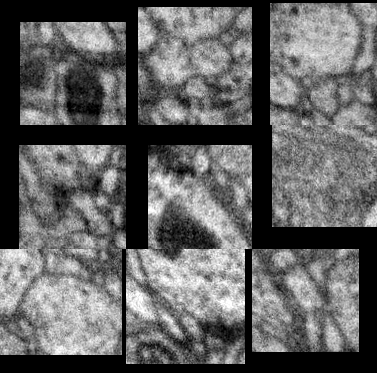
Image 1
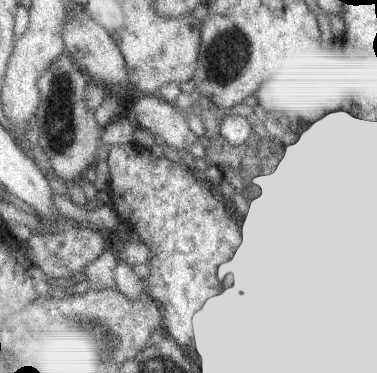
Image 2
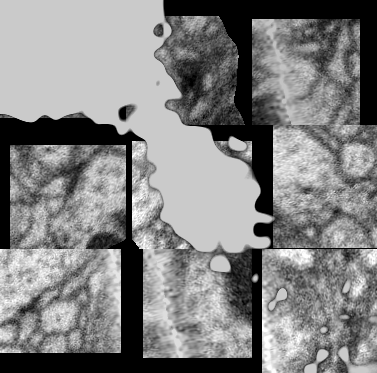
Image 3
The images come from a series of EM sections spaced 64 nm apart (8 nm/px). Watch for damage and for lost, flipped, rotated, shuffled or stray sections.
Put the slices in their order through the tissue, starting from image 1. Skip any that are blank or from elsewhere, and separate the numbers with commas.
1, 3, 2

